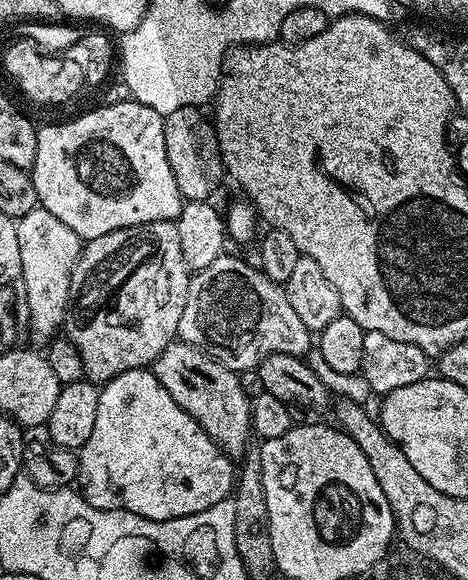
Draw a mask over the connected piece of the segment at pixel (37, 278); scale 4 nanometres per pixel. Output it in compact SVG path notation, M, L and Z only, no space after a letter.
M39 205L26 217L16 220L18 253L22 257L22 279L26 281L28 327L40 339L48 339L63 328L69 309L70 281L74 265L80 260L82 240L70 225L62 225L54 213Z

